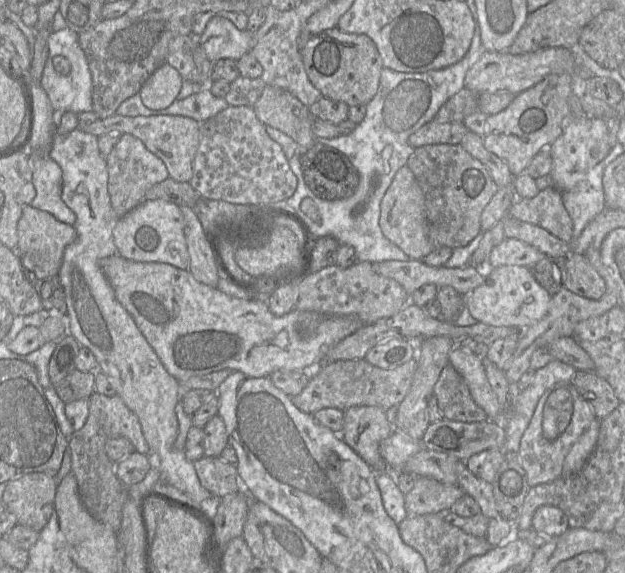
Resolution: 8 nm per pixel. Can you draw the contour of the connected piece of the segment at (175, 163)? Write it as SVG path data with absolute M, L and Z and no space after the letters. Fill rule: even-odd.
M176 115L158 116L112 116L94 122L79 121L78 128L85 133L99 137L108 132L128 133L139 138L146 148L160 158L168 170L170 178L179 182L189 182L193 176L193 163L200 144L201 123L193 118Z

